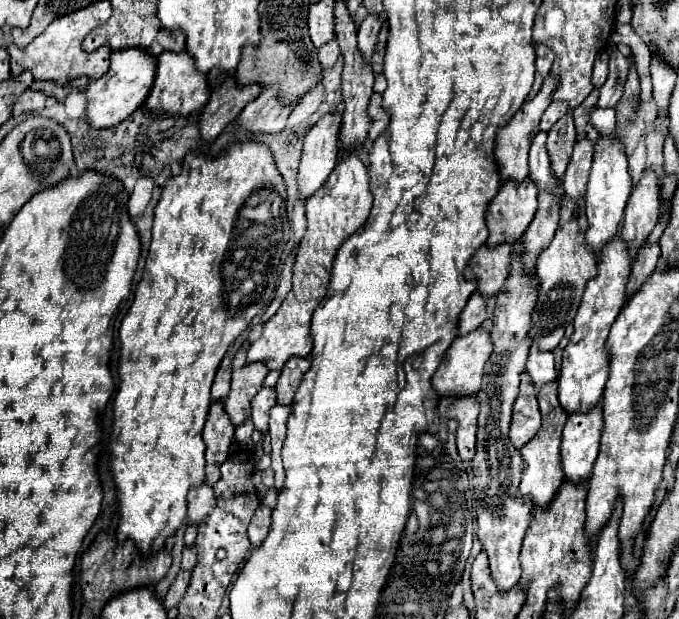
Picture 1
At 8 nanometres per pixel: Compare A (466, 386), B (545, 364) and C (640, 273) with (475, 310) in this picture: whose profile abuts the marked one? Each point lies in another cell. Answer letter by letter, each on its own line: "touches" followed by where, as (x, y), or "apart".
A: touches (469, 332)
B: apart
C: apart

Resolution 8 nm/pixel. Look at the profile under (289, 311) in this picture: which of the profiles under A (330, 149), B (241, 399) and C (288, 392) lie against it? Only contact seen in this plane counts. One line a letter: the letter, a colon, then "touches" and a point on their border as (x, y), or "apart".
A: touches (323, 182)
B: touches (255, 360)
C: touches (293, 356)

